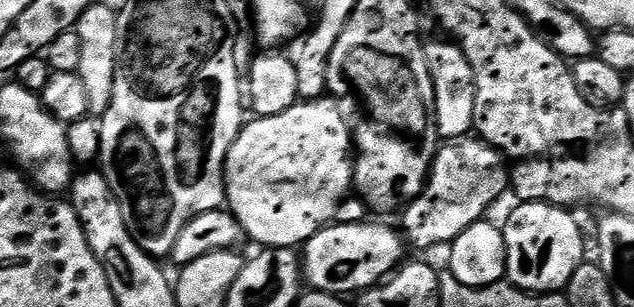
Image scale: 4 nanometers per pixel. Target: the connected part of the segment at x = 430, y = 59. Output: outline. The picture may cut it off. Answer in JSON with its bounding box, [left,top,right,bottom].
[423,38,479,142]

